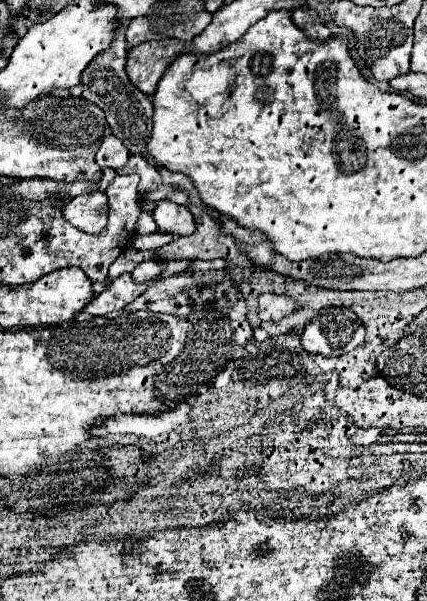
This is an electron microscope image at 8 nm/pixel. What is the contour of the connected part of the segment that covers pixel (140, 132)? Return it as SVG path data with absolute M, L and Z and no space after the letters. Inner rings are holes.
M120 23L116 27L114 33L114 41L110 43L108 51L96 55L94 61L88 63L88 67L82 73L82 85L84 85L84 93L82 97L86 101L96 103L100 109L104 109L106 119L112 127L112 133L128 147L130 153L144 153L146 149L146 139L150 137L152 131L152 115L154 115L154 107L148 95L144 95L142 91L138 91L126 71L126 43L124 43L124 31L126 31L126 23Z

